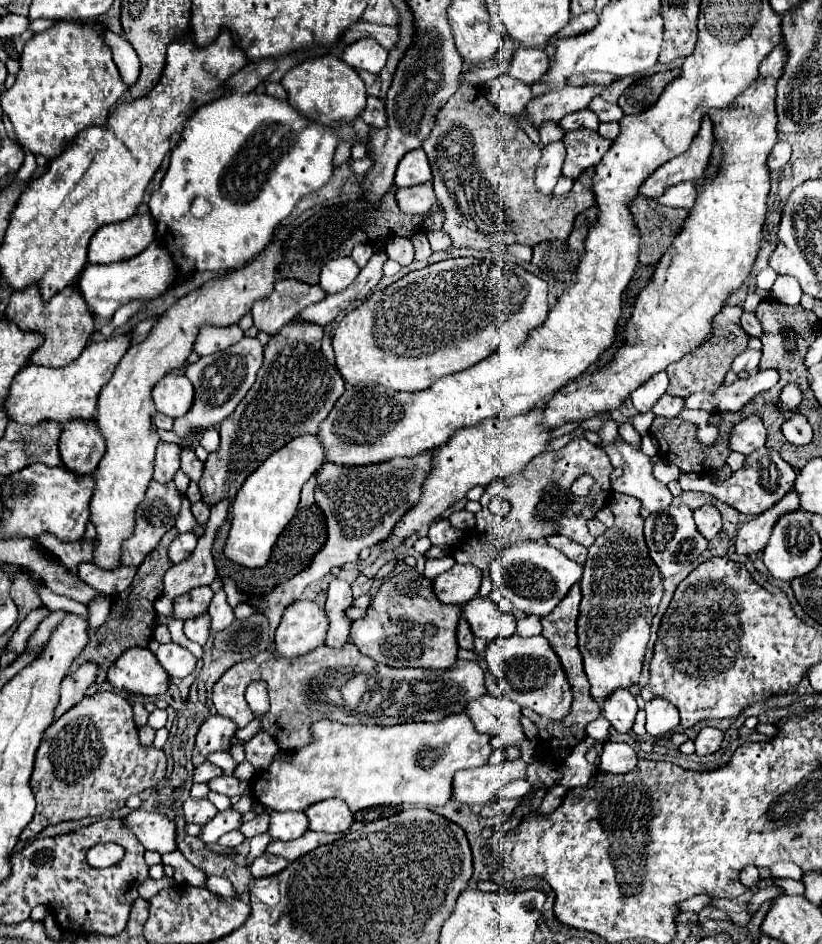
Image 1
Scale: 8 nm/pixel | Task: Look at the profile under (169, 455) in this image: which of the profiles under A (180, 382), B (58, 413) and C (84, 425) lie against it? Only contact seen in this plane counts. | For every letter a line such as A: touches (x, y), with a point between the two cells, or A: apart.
A: apart
B: apart
C: apart

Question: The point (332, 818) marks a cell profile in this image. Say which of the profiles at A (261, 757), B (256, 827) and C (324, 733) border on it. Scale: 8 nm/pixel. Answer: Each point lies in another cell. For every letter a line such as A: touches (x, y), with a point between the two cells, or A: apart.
A: apart
B: apart
C: touches (329, 798)

